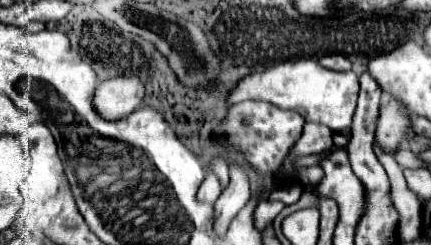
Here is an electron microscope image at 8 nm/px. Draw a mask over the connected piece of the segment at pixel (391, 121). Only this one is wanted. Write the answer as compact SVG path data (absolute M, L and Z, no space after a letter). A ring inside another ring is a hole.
M391 99L387 107L379 111L377 135L375 141L387 153L393 153L401 145L405 145L405 129L409 127L409 115L405 113L403 105L397 99Z

